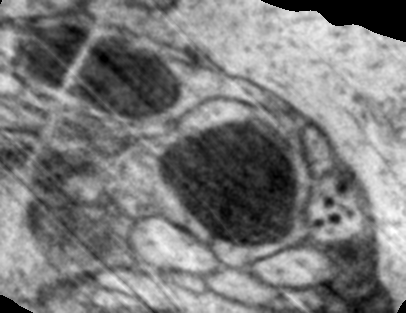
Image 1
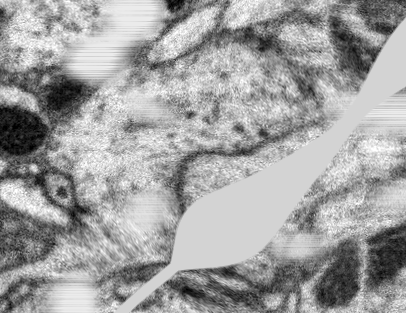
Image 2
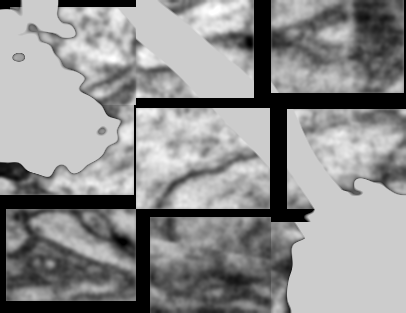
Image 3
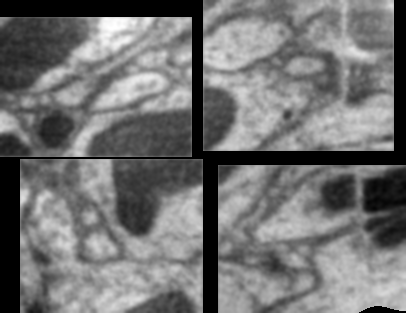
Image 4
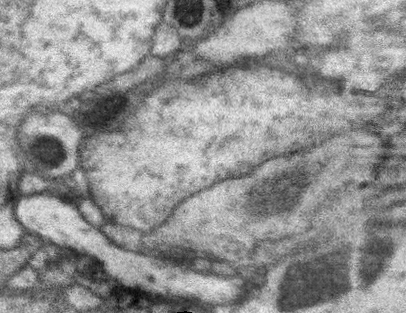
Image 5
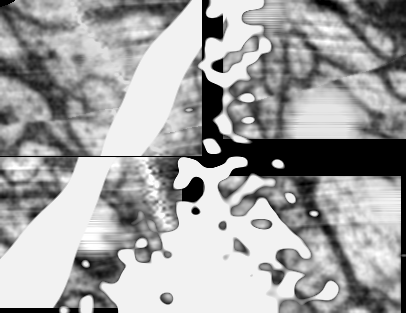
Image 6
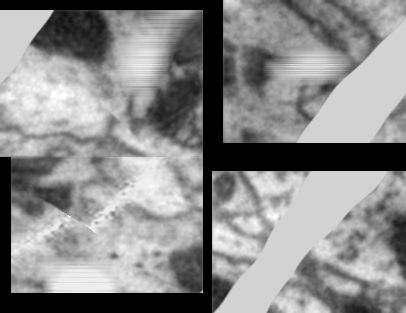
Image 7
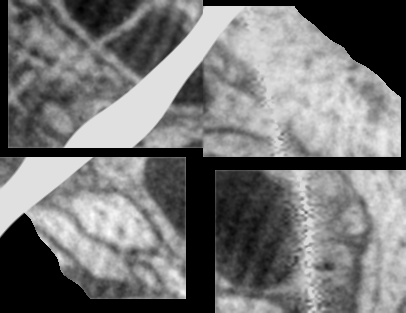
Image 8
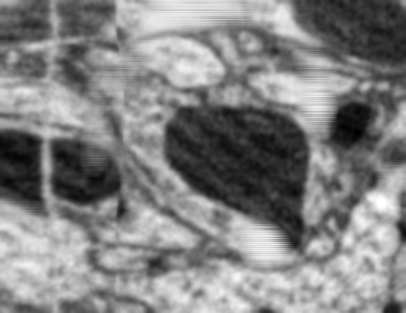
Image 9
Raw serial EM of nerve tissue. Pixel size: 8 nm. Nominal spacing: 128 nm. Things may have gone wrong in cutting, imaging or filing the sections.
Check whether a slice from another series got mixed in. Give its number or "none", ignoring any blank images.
6

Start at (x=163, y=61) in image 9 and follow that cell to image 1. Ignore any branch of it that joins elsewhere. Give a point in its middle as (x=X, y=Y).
(x=166, y=245)

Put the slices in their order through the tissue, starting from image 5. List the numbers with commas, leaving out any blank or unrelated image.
5, 3, 2, 7, 4, 9, 8, 1

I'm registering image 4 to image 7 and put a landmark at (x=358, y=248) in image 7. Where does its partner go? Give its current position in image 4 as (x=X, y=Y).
(x=77, y=64)

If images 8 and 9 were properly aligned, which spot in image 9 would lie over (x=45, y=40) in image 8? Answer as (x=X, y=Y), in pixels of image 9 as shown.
(x=14, y=94)

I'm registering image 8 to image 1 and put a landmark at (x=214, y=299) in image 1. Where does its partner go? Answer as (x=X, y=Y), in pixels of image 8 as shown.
(x=162, y=293)

